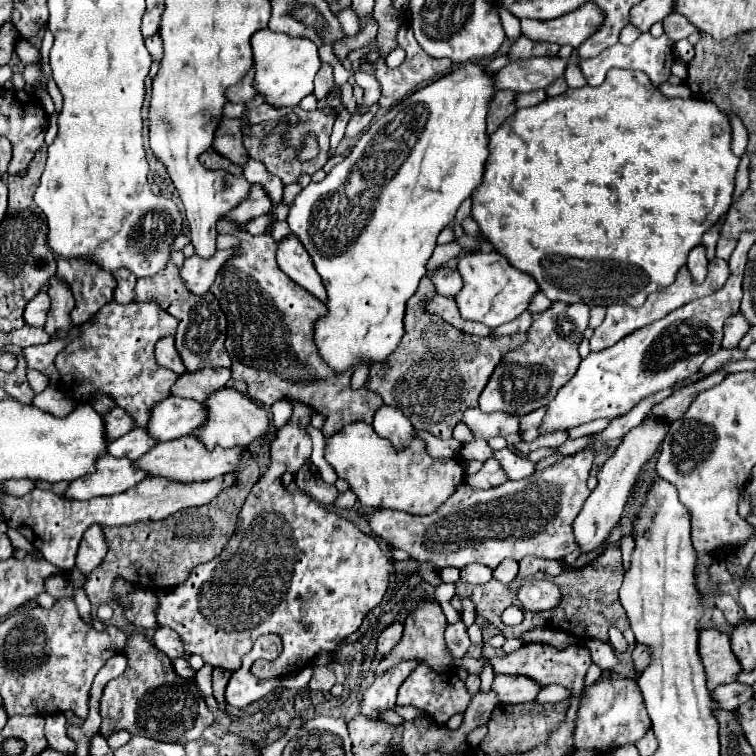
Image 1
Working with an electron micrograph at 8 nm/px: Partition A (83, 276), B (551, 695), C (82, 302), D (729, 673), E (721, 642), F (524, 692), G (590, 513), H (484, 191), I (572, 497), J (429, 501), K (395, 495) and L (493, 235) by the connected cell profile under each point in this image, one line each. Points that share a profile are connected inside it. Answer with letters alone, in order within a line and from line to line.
A C
B
D E
F
G
H L
I
J K

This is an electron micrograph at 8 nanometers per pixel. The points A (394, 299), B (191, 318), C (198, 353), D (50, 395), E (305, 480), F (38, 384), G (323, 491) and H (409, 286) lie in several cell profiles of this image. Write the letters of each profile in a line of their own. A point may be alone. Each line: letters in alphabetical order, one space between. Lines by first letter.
A H
B C
D
E G
F

